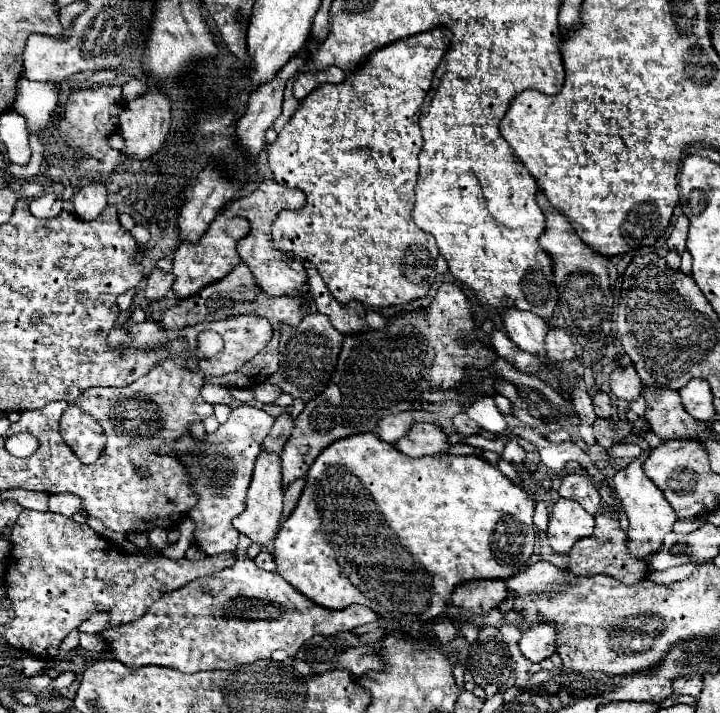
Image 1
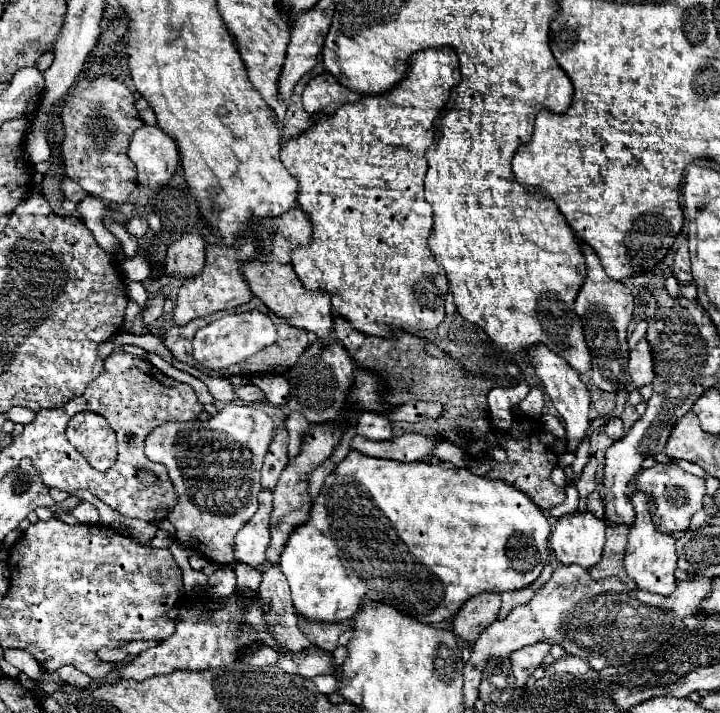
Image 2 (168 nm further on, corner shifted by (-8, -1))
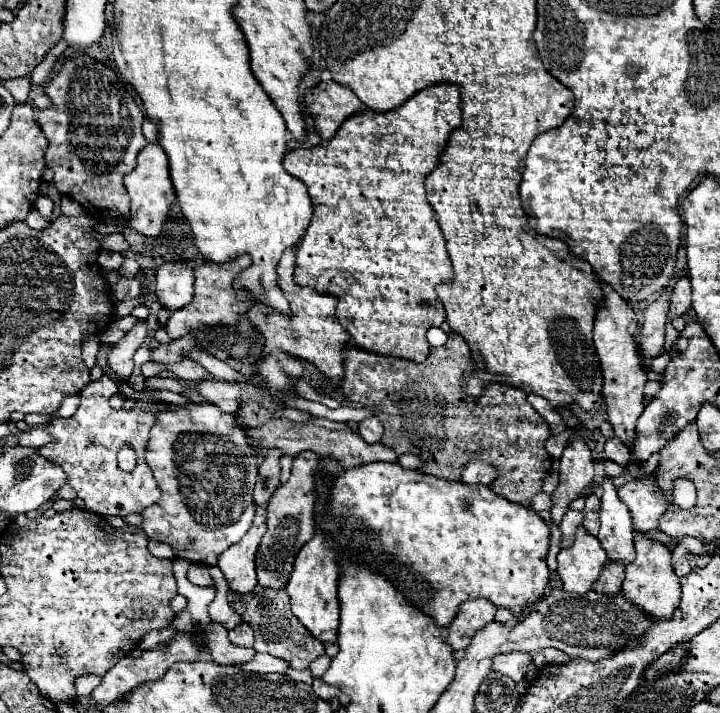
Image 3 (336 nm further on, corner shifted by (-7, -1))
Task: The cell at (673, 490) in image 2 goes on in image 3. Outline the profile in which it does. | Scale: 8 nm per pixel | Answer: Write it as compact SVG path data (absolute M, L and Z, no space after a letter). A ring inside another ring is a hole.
M654 478L630 480L618 488L618 498L628 506L632 526L636 532L648 532L658 528L660 516L668 508L676 508L658 488Z

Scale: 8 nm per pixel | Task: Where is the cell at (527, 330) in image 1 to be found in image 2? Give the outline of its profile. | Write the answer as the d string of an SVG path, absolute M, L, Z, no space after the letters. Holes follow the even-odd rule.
M545 344L529 346L527 358L529 358L529 364L533 366L537 378L543 382L545 392L549 394L549 398L555 404L557 412L561 414L561 418L567 424L565 430L567 430L569 450L577 450L581 438L585 436L585 432L589 428L589 390L587 390L587 386L581 382L579 374L573 372L573 368L565 360L561 360L559 354L555 354L551 348L547 348Z

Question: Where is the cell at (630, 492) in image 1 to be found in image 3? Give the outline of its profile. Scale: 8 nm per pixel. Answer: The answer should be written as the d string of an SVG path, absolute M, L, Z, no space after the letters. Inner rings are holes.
M634 532L636 560L626 566L626 578L622 582L622 594L638 606L652 620L670 620L680 604L680 584L670 564L670 550L656 540L648 540L644 534Z

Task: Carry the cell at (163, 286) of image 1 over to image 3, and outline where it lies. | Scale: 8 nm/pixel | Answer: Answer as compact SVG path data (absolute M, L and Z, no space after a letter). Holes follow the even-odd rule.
M138 320L136 326L126 332L126 336L108 348L106 352L106 362L108 366L112 368L112 374L118 376L118 378L130 378L130 374L134 372L134 352L144 344L146 340L146 334L148 334L148 326L144 320Z

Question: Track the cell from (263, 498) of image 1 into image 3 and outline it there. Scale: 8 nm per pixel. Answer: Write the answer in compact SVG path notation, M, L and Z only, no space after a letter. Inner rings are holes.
M256 508L256 520L250 532L224 554L218 556L216 566L222 570L230 590L234 594L252 594L256 590L254 556L260 540L266 532L266 508Z

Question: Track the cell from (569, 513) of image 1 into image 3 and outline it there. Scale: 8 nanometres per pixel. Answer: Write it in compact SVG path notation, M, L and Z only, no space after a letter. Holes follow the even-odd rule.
M578 528L572 546L558 554L558 576L562 588L576 594L586 594L606 564L606 552L600 548L598 538L588 536L588 532L582 530L584 528Z

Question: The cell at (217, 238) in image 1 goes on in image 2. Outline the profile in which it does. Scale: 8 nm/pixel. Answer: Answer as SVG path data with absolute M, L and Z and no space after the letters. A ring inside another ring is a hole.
M245 240L243 244L233 244L233 246L225 246L225 244L207 246L207 260L205 260L201 274L185 278L183 284L179 286L177 300L175 300L175 312L173 312L175 324L183 326L189 320L195 320L199 316L207 316L219 310L231 310L231 308L237 308L239 304L249 302L251 290L247 286L247 280L241 276L239 266L245 260L253 258L255 254L257 254L257 244L253 240Z

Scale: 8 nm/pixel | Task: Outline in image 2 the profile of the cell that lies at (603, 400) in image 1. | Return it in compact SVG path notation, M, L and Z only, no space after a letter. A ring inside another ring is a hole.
M609 418L607 426L605 426L605 432L611 440L619 440L623 436L623 422L619 418Z

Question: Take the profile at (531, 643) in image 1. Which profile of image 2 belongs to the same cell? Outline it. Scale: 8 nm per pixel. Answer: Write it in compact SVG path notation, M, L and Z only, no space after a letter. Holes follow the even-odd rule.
M537 642L537 644L525 646L525 648L511 654L513 674L517 680L517 686L525 686L527 676L531 676L543 664L543 658L549 654L549 650L551 650L549 644Z

